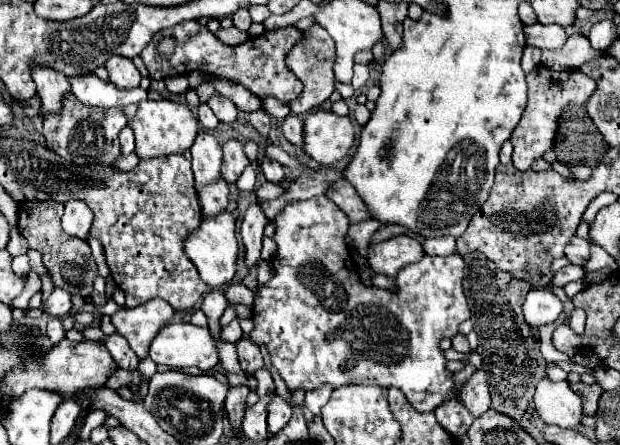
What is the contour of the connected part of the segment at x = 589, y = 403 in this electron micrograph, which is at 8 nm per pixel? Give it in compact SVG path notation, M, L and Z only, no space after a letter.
M582 381L574 383L572 389L582 397L582 407L584 407L584 413L586 415L594 415L596 413L596 407L598 407L598 399L602 395L602 387L598 383L594 385L586 385Z

